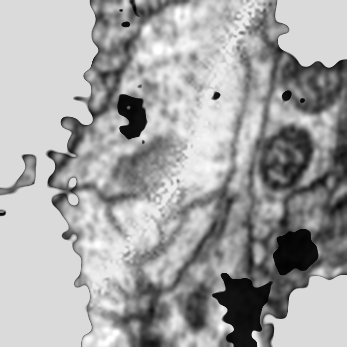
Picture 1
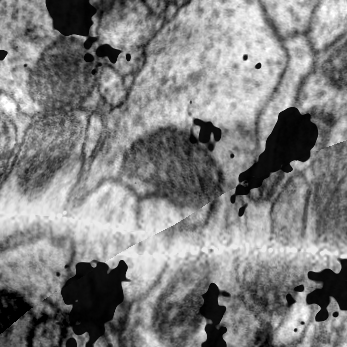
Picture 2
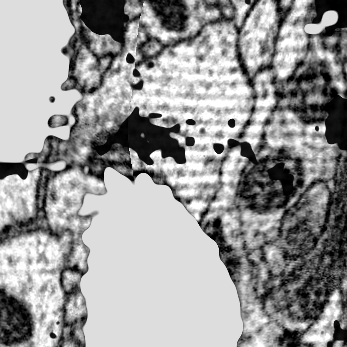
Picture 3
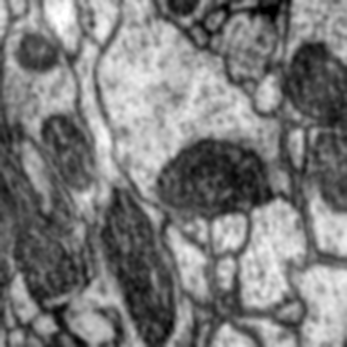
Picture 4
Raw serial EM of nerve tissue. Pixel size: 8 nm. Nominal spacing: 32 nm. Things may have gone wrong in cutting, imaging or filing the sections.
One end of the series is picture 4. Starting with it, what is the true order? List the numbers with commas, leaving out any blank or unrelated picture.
4, 3, 2, 1

